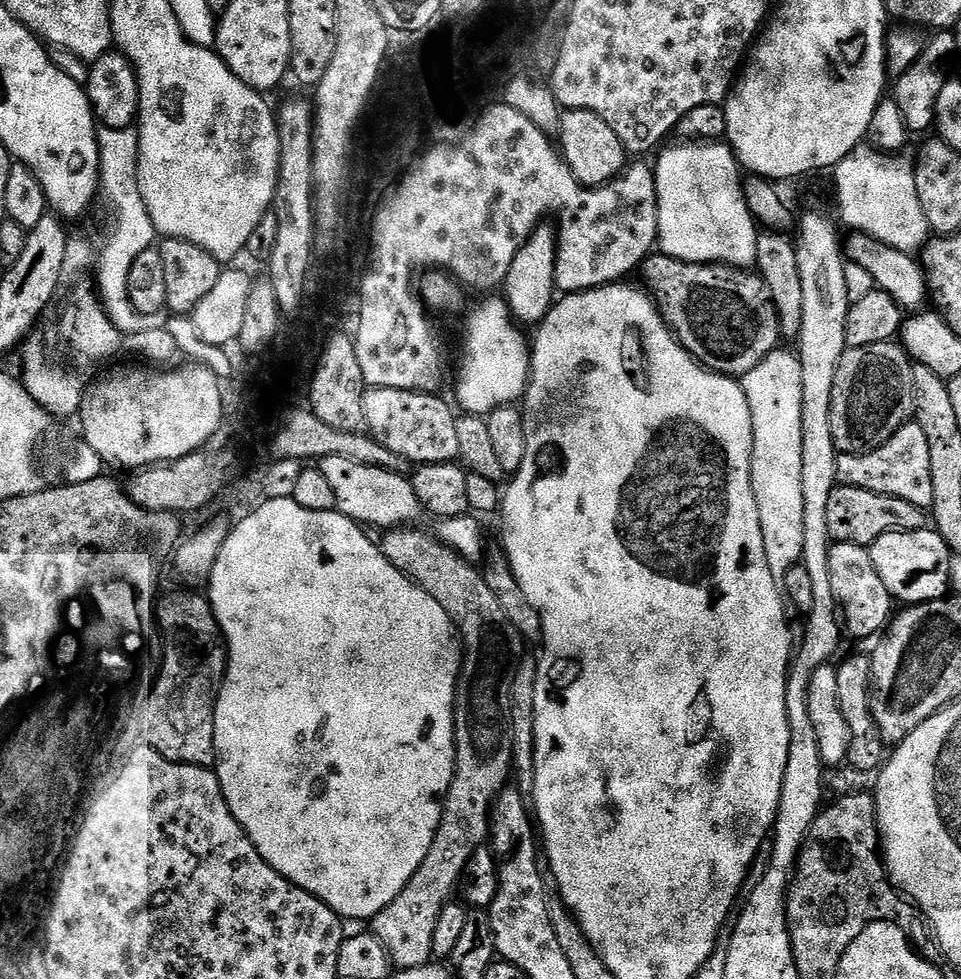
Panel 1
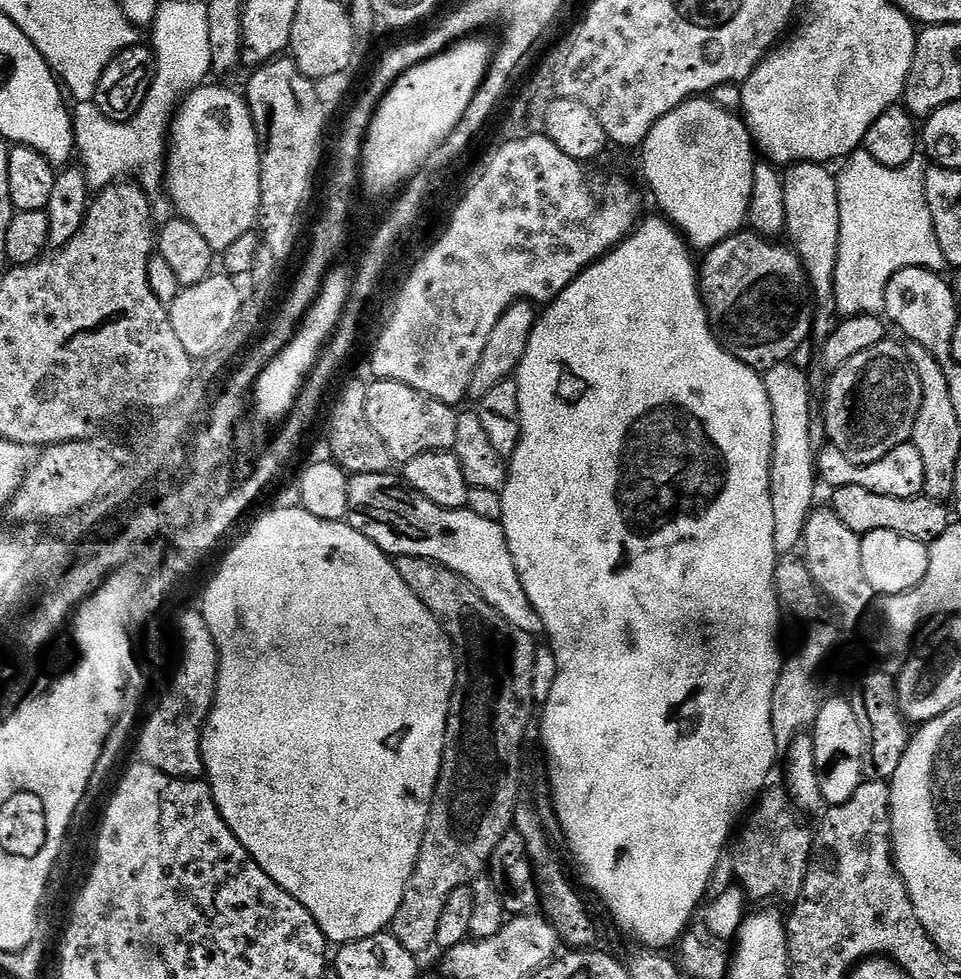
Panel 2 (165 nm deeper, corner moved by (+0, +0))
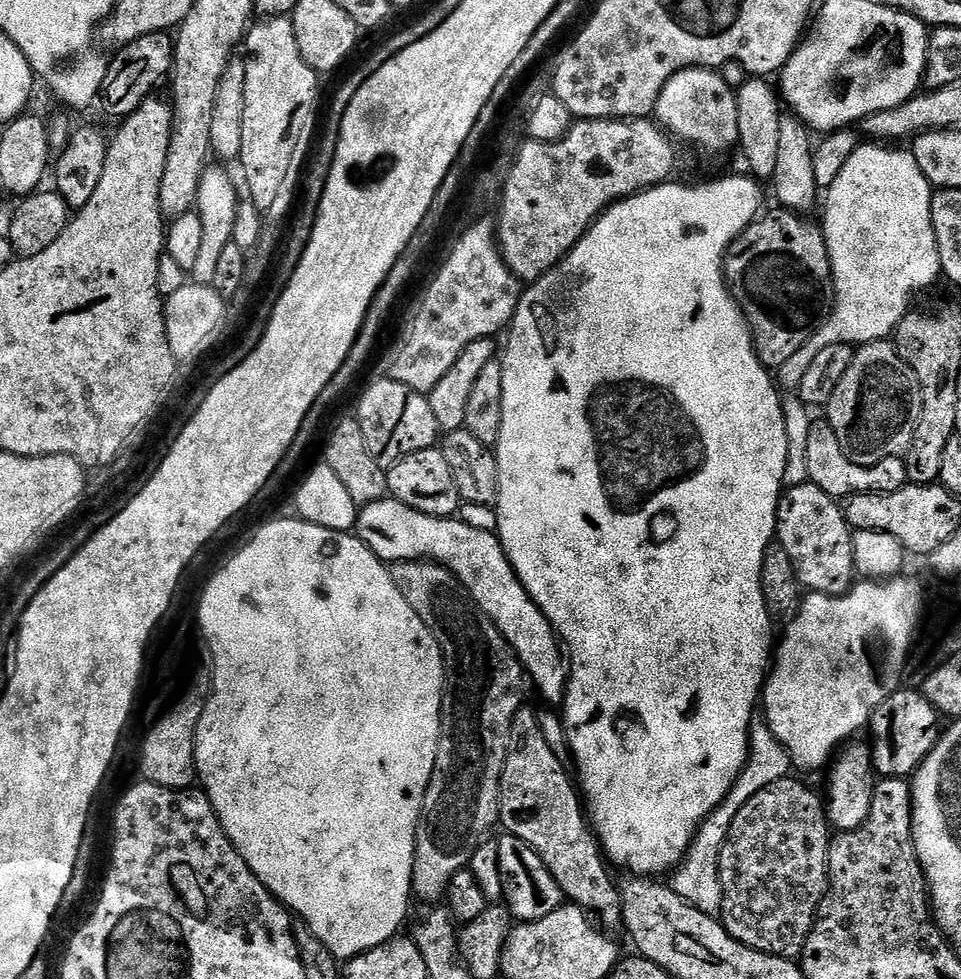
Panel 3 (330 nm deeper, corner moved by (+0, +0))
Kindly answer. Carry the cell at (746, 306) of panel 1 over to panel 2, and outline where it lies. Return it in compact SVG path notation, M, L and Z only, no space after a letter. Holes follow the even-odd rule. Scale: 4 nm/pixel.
M741 230L705 251L704 265L701 263L698 268L700 296L717 340L730 355L757 370L789 363L814 332L814 297L808 271L799 254L787 243L776 243L780 242L758 232Z

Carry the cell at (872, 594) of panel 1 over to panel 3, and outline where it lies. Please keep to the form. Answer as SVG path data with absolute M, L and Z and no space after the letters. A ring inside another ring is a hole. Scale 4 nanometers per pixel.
M811 482L793 484L781 495L776 523L778 542L790 554L796 576L808 592L842 596L852 589L858 576L852 541L854 529L846 522L837 497L826 494L826 490Z

